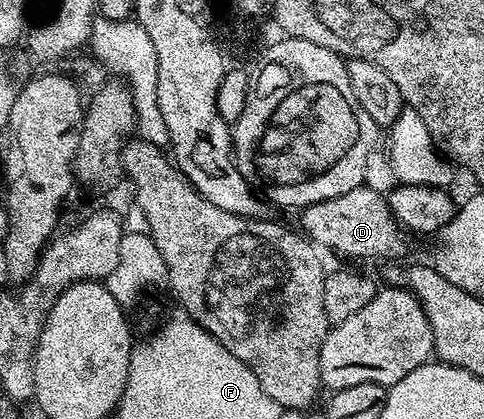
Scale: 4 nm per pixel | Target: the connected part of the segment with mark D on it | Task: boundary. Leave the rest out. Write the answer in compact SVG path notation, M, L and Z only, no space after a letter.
M365 184L337 198L301 209L299 229L321 249L328 248L350 258L394 258L404 250L403 229L393 219L387 197Z

